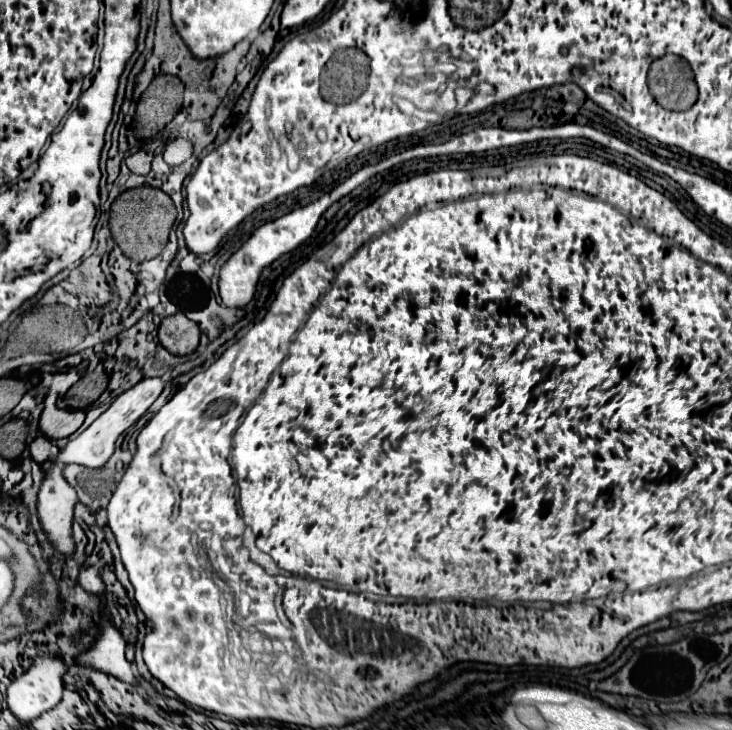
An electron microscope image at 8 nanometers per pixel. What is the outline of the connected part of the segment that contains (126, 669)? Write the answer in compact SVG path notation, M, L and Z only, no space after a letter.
M102 617L102 631L100 631L96 643L92 645L92 649L88 653L78 657L78 663L94 667L104 673L110 673L126 683L136 683L136 673L134 673L132 665L126 661L124 651L126 651L126 643L124 643L120 631L114 629L114 625L110 623L108 617Z

